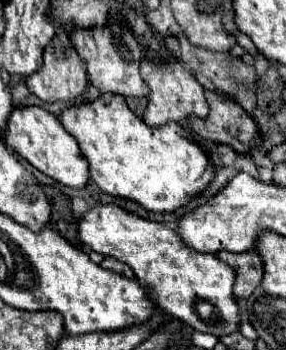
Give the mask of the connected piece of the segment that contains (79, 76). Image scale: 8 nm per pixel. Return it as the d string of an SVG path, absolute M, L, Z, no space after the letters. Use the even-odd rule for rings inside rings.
M58 30L58 34L54 36L54 40L50 40L50 44L44 50L44 66L34 72L32 76L26 78L26 86L32 94L36 94L40 100L44 102L56 102L56 100L64 100L64 102L72 102L78 96L82 96L84 88L88 86L88 78L86 78L86 64L84 60L78 56L76 48L70 42L70 36L62 30ZM58 40L58 54L56 54L56 42Z

